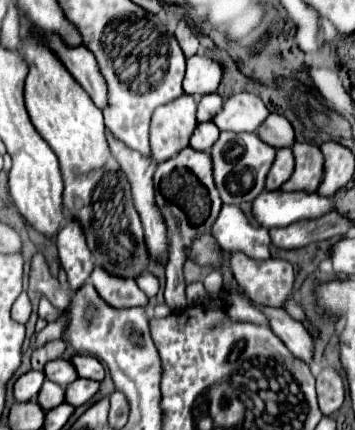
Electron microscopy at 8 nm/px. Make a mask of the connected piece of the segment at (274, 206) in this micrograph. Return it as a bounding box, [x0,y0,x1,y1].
[251,192,331,228]

